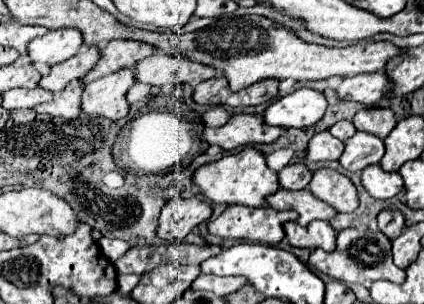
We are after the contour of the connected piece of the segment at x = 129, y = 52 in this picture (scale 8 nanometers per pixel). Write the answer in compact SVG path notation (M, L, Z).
M116 39L116 41L108 41L100 51L104 53L104 57L100 57L100 65L96 65L96 69L92 69L92 73L88 73L84 77L84 83L90 83L90 81L96 81L110 73L116 73L118 69L132 67L140 59L150 57L156 51L156 47L152 47L148 43L140 43L140 41Z

